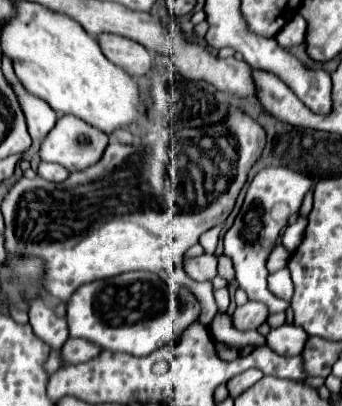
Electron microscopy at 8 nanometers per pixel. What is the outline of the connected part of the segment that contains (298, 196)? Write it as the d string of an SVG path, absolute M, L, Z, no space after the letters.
M266 167L258 171L248 185L244 205L234 225L224 235L224 253L234 261L236 279L240 287L248 293L248 299L262 301L264 305L268 305L270 313L284 311L286 303L278 299L266 285L266 277L268 277L266 257L274 247L280 231L288 225L290 215L294 215L300 209L304 195L312 189L312 185L314 185L312 177L286 167Z

